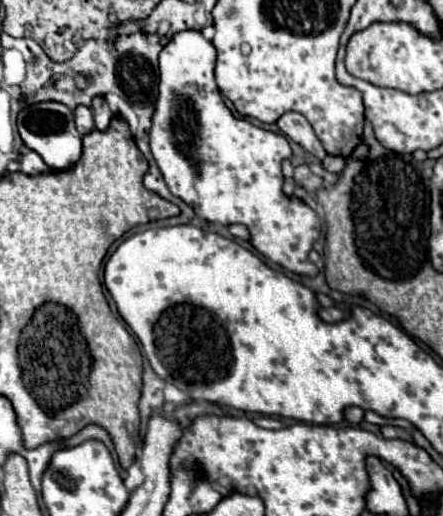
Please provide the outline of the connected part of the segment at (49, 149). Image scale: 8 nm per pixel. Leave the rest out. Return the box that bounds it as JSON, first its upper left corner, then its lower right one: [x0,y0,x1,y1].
[18,101,82,169]

